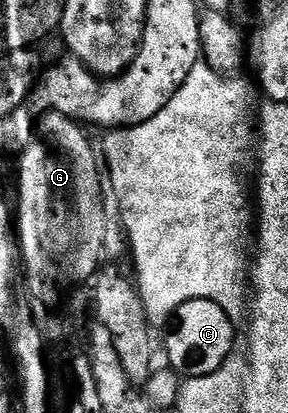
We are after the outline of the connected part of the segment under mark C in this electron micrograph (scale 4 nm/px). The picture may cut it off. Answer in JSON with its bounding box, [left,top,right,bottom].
[166,300,236,379]

